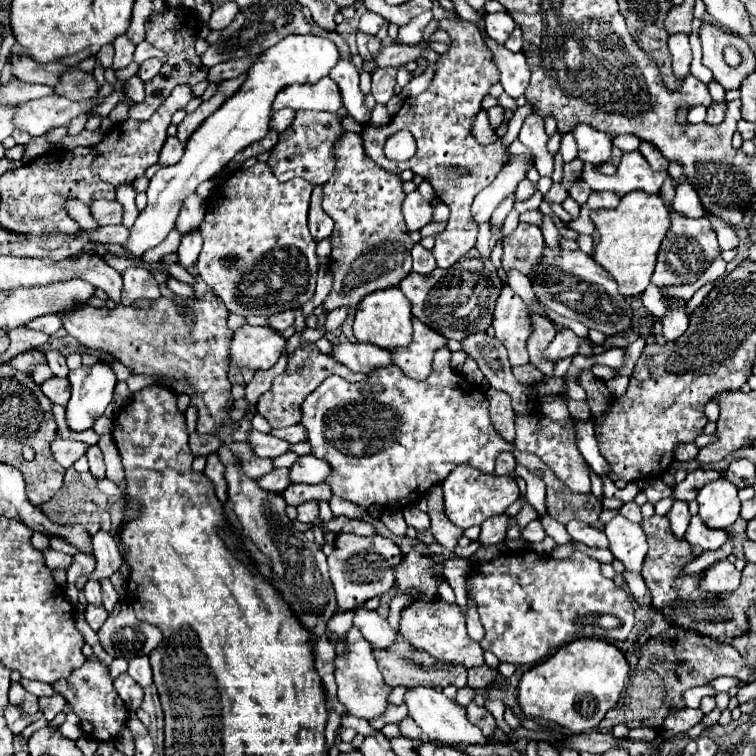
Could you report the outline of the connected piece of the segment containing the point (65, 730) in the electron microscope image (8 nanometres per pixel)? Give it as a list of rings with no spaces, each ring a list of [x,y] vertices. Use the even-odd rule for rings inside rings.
[[[68,712],[66,722],[60,726],[60,730],[62,730],[62,734],[64,734],[64,736],[68,736],[70,740],[78,740],[78,738],[82,736],[80,720],[78,720],[78,716],[76,716],[74,712]]]

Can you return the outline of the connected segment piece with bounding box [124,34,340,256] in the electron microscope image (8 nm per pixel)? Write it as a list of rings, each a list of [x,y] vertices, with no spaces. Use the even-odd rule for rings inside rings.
[[[312,34],[286,36],[284,40],[268,48],[264,56],[248,70],[248,78],[240,86],[240,90],[234,96],[230,96],[230,100],[224,102],[212,116],[208,116],[204,124],[190,136],[190,140],[184,146],[186,152],[182,160],[174,166],[160,168],[152,176],[146,190],[148,204],[136,218],[124,248],[134,256],[142,256],[148,248],[158,246],[174,228],[180,204],[190,194],[194,194],[196,186],[220,172],[234,158],[236,152],[266,136],[270,124],[270,106],[276,94],[288,84],[316,84],[316,80],[328,76],[328,72],[336,66],[338,58],[340,54],[330,40]]]

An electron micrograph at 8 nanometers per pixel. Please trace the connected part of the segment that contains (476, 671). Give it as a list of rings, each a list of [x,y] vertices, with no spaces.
[[[482,664],[480,668],[470,668],[468,670],[468,686],[476,688],[476,690],[486,688],[496,676],[498,676],[498,670],[490,668],[488,664]]]

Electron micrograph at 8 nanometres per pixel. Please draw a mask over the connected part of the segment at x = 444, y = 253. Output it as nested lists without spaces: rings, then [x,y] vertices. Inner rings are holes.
[[[442,20],[440,28],[450,34],[450,48],[442,54],[442,60],[434,64],[436,76],[426,92],[416,98],[406,98],[400,112],[384,126],[366,124],[362,130],[364,150],[366,154],[388,172],[402,172],[410,168],[414,174],[420,174],[424,180],[432,184],[438,198],[450,208],[450,220],[442,232],[434,236],[436,244],[432,254],[440,268],[450,268],[458,262],[470,248],[474,248],[479,232],[478,224],[472,220],[472,200],[484,190],[496,176],[494,164],[494,142],[482,146],[472,136],[472,120],[480,110],[482,98],[488,94],[490,86],[500,82],[500,74],[496,72],[496,64],[492,64],[492,52],[484,44],[478,28],[466,20]],[[398,130],[408,130],[416,142],[416,154],[406,162],[388,160],[384,156],[384,142],[390,134]]]

